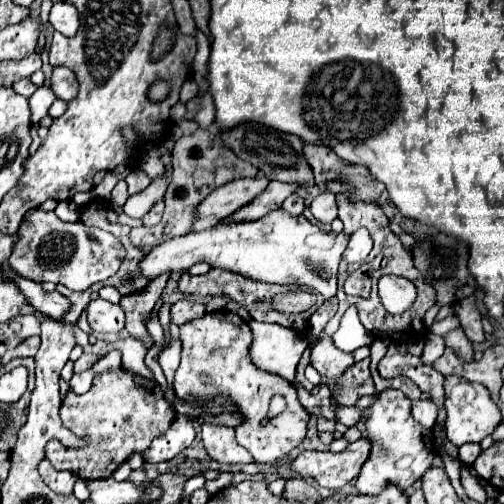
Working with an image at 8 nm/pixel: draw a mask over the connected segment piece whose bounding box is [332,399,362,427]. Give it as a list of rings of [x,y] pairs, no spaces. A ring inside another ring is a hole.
[[[332,399],[332,409],[336,413],[336,419],[348,427],[354,427],[358,421],[362,419],[362,411],[356,406],[344,407],[344,405],[338,405],[334,399]]]

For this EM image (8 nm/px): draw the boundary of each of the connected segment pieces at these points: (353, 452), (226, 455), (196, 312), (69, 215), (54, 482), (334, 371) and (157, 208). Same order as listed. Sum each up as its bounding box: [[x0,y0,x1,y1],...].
[[292,437,368,489],[202,425,252,463],[170,299,206,325],[54,199,80,221],[40,459,78,495],[310,335,354,381],[142,201,164,227]]

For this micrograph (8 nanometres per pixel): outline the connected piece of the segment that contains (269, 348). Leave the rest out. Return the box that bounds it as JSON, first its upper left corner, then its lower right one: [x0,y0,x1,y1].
[248,319,308,383]

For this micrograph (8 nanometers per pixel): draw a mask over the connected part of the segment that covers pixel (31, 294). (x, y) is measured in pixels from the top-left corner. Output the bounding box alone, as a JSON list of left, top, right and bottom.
[2,267,72,319]

